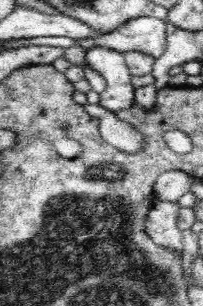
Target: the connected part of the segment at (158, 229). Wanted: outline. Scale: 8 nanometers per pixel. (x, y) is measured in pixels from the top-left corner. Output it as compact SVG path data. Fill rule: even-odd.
M155 199L145 219L145 230L151 240L157 246L174 250L179 255L183 252L182 231L177 227L180 208L178 202Z

